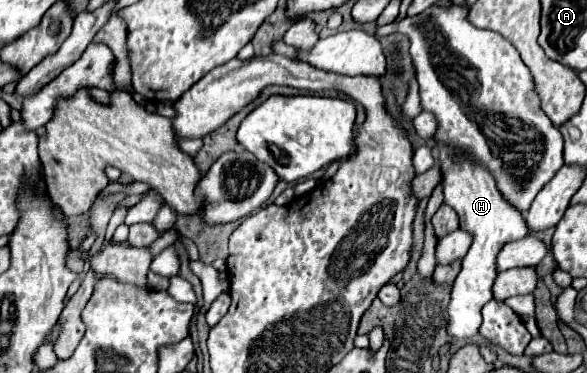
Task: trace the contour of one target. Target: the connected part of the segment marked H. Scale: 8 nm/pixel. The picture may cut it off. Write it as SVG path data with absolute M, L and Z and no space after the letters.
M438 141L438 159L444 175L444 203L456 209L460 215L460 227L474 235L472 247L462 261L462 271L458 273L452 289L452 299L448 305L448 333L458 339L474 337L482 323L482 307L492 299L492 283L496 279L496 253L504 241L514 241L528 235L524 215L510 205L496 187L496 181L488 167L478 163L472 155L460 147Z

